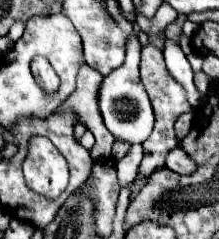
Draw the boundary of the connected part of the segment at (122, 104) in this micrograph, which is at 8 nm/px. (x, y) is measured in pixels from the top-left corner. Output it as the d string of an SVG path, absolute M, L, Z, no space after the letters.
M134 34L128 44L126 44L126 60L122 66L118 66L114 72L110 72L108 76L104 76L100 90L98 90L98 106L100 106L100 114L102 120L106 124L106 128L110 130L110 134L122 142L128 144L142 144L150 132L152 132L152 124L154 124L154 112L150 106L150 100L146 96L146 90L142 88L140 82L140 74L138 74L138 64L140 64L140 42L138 36Z

